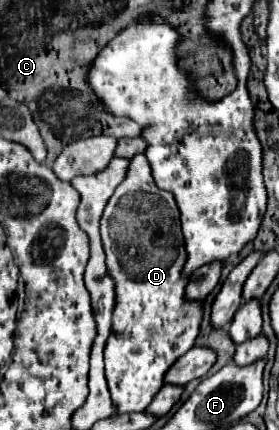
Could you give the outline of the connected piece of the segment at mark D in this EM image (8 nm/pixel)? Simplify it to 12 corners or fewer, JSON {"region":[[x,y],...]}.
{"region":[[144,155],[100,221],[118,413],[146,411],[200,335],[174,195]]}

